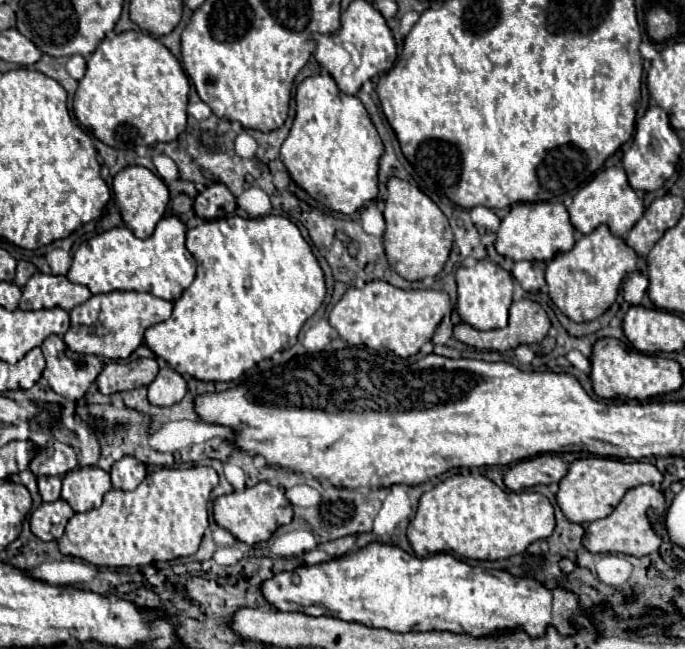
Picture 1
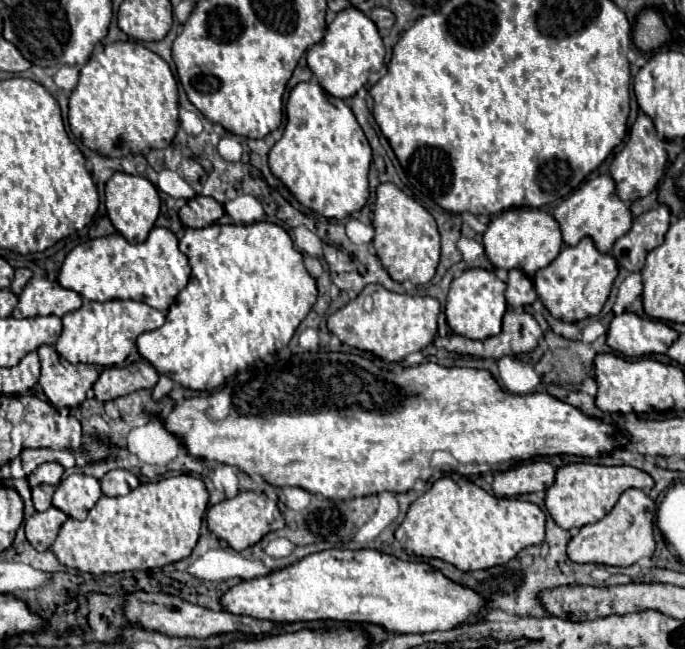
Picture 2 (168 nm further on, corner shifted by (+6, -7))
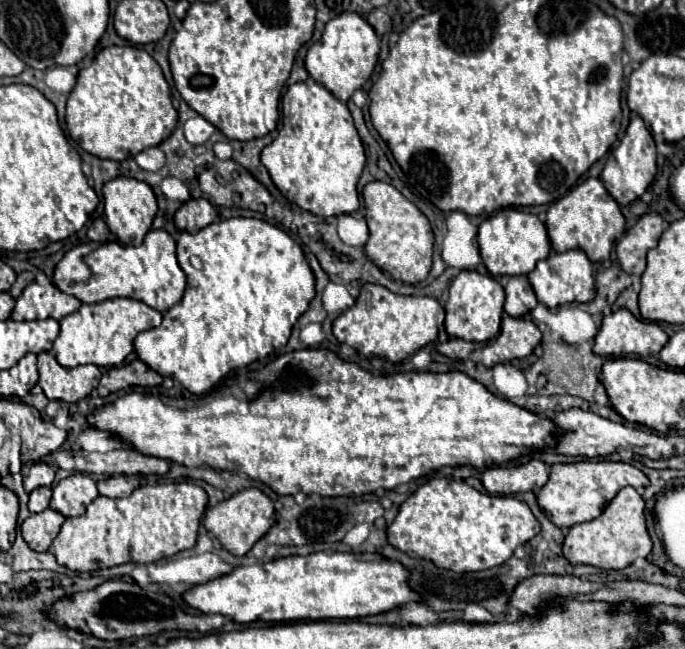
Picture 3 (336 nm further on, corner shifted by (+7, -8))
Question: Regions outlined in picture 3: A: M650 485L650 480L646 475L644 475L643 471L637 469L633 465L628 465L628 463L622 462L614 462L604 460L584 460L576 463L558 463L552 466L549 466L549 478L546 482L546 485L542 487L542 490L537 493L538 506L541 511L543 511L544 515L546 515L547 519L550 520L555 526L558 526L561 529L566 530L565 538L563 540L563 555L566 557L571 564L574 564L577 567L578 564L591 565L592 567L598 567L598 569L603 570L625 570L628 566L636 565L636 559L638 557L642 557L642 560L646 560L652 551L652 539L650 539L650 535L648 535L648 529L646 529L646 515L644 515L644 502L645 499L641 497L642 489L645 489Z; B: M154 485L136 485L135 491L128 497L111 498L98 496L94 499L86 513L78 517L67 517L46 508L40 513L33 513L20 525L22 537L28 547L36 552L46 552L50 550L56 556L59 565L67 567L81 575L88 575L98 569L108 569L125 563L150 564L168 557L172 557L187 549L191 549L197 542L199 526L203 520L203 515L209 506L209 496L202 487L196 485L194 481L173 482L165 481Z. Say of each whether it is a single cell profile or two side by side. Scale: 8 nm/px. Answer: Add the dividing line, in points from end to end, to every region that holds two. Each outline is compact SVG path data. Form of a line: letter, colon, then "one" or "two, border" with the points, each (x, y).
A: two, border (639, 490), (634, 486), (624, 486), (595, 518), (584, 522), (577, 522), (565, 529)
B: two, border (65, 518), (57, 534), (49, 549)

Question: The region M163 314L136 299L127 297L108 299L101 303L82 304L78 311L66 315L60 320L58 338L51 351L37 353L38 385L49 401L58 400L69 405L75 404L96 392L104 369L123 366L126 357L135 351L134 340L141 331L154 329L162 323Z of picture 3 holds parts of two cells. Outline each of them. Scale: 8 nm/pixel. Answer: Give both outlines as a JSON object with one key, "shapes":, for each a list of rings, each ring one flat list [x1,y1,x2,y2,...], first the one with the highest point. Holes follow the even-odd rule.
{"shapes":[[[108,299,101,303,82,304,78,311,60,320,58,338,51,353,62,367,97,365,101,369,123,366,126,357,135,351,134,340,141,331,154,329,162,323,163,314,136,299]],[[51,351,37,353,38,385,49,401,75,404,96,392,103,369,97,365,62,367]]]}

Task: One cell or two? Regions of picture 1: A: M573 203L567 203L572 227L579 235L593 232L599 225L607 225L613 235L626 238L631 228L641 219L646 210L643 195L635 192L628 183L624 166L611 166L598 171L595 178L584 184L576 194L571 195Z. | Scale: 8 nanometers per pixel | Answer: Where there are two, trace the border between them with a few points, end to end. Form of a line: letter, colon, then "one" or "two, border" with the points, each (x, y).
A: one

